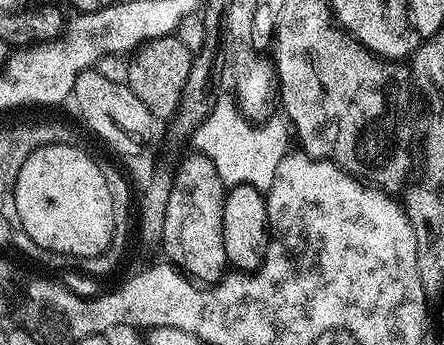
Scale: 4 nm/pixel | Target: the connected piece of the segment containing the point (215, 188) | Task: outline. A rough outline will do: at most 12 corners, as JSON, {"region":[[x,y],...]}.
{"region":[[192,152],[175,167],[163,257],[200,284],[229,269],[226,187]]}

